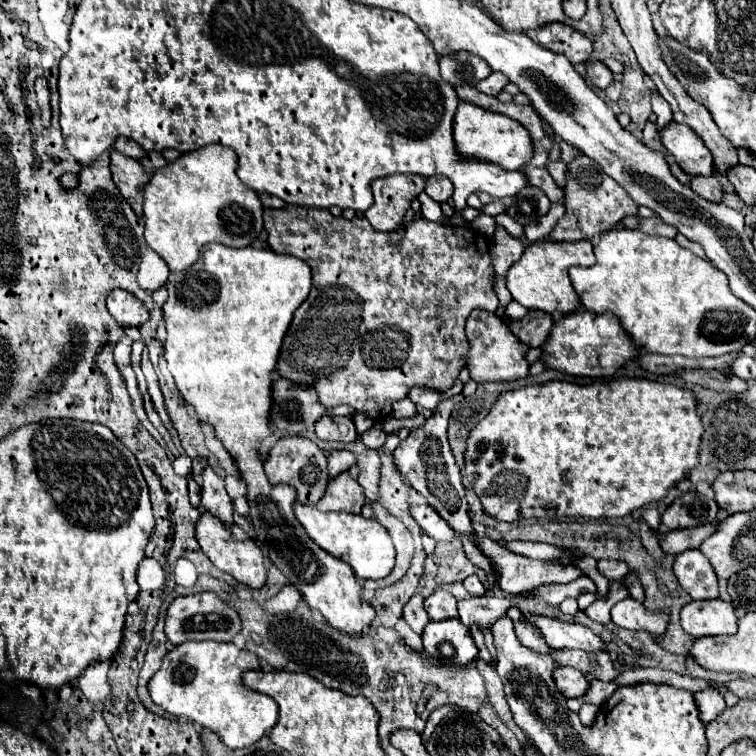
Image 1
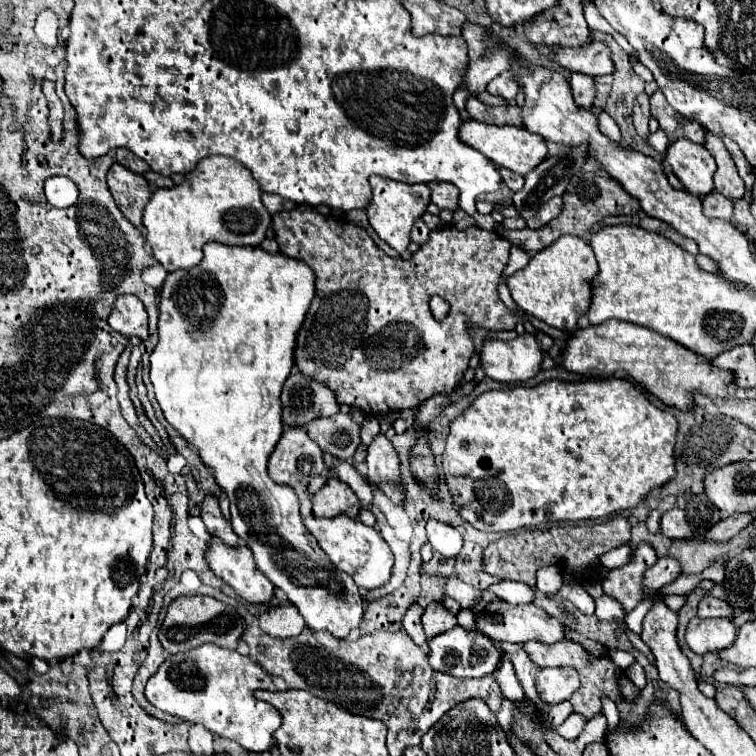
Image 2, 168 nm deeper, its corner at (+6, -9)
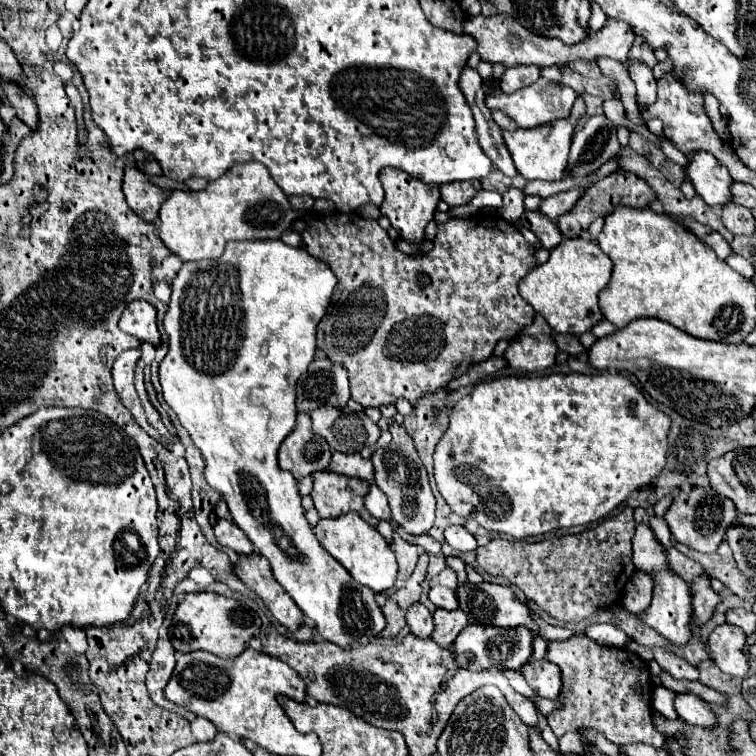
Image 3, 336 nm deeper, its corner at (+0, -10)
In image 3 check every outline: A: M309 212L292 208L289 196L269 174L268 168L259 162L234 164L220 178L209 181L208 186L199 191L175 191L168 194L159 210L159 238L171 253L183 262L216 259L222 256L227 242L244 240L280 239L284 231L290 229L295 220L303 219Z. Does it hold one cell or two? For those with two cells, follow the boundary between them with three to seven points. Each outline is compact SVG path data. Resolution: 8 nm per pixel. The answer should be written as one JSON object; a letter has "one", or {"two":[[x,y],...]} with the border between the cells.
{"A":"one"}

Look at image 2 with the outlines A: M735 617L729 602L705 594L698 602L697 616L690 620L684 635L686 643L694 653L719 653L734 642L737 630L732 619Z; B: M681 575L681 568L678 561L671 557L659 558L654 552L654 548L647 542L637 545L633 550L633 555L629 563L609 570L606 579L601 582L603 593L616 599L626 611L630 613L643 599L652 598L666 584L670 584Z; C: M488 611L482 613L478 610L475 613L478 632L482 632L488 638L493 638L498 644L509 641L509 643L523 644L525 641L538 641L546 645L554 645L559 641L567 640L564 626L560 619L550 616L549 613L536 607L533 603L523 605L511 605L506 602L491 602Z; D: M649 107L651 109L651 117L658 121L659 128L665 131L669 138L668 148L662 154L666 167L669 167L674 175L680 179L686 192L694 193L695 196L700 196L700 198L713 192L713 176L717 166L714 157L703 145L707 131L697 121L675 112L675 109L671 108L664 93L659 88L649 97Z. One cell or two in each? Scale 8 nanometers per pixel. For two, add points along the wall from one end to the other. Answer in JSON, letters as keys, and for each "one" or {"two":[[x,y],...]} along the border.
{"A":{"two":[[696,616],[702,618],[726,617],[731,620]]},"B":{"two":[[658,557],[643,574],[644,598]]},"C":"one","D":{"two":[[669,142],[678,137],[685,137],[702,144]]}}

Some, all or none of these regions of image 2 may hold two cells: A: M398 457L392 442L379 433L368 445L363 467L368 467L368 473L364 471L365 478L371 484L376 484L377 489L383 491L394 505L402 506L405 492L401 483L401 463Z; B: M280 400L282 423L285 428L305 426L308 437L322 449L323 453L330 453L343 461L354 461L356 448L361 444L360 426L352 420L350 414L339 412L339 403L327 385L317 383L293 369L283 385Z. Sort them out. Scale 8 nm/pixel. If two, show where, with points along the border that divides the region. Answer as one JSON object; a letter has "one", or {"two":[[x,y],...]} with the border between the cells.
{"A":"one","B":{"two":[[339,412],[329,416],[314,418],[304,425]]}}

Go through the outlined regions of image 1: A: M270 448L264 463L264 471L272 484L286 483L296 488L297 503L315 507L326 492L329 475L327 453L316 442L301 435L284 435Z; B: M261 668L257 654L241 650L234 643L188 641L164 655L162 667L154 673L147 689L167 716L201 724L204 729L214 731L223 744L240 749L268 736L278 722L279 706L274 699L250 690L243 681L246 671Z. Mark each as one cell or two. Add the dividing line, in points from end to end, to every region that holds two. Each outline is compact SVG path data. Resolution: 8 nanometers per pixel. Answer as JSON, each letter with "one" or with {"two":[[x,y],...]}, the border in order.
{"A":"one","B":"one"}

